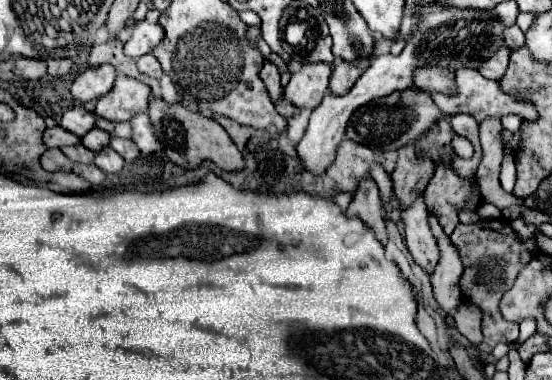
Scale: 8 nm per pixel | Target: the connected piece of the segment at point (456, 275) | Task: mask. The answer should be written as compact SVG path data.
M429 214L429 226L441 252L435 272L431 274L433 294L447 314L455 314L457 306L463 302L463 294L459 286L459 280L463 276L463 262L451 238L443 234L443 228L439 226L439 220L435 218L435 214Z

